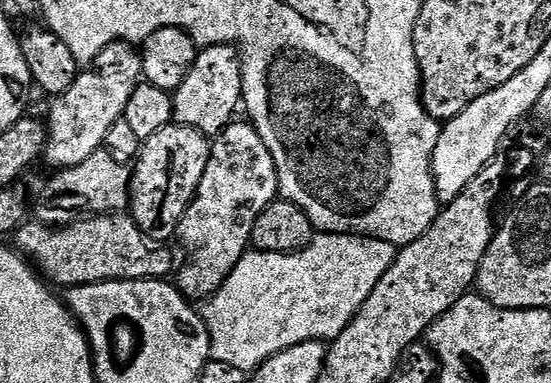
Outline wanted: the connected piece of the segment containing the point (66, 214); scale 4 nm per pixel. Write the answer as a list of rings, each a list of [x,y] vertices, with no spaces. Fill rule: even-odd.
[[[98,151],[95,155],[87,155],[83,163],[70,169],[57,169],[54,177],[32,198],[31,209],[38,213],[40,220],[50,227],[73,225],[82,220],[83,215],[89,217],[107,217],[121,215],[129,208],[129,183],[131,169],[128,164],[116,161],[106,151]]]

